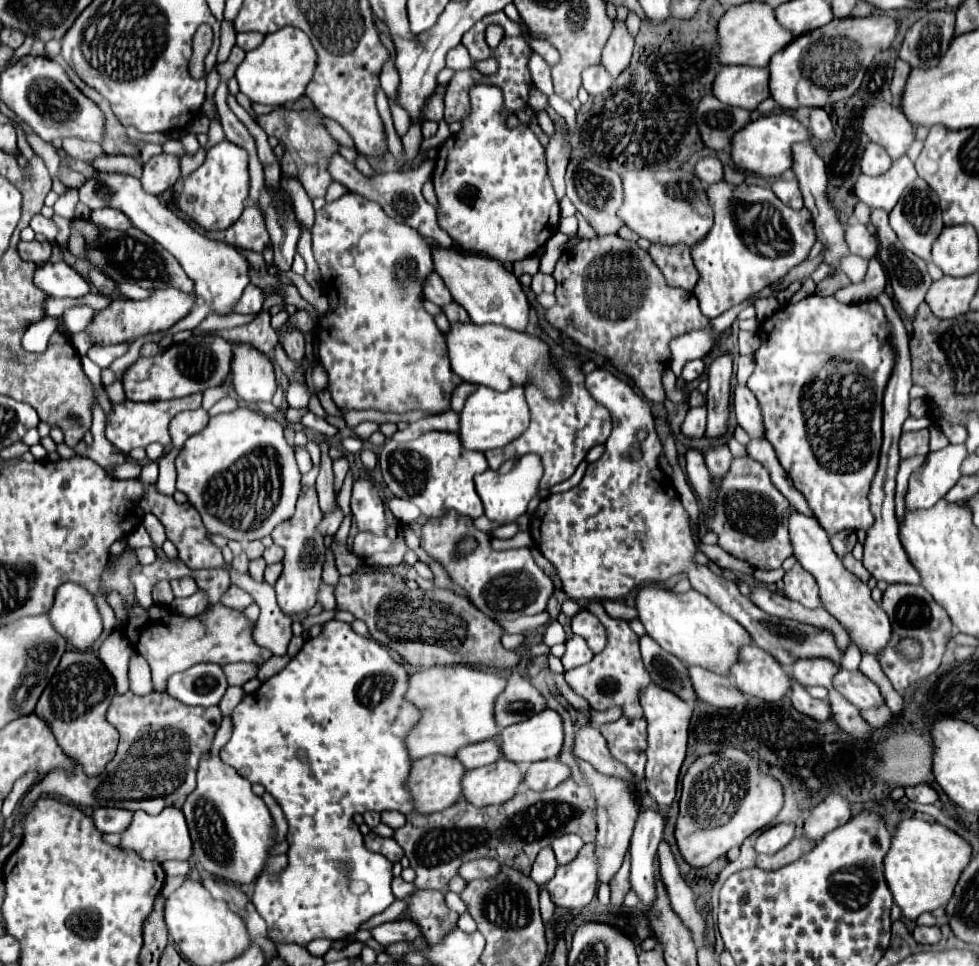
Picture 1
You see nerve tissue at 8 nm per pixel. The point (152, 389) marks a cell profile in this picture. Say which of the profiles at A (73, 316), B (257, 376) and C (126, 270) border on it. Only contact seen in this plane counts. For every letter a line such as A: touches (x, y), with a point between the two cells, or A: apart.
A: apart
B: touches (232, 360)
C: apart

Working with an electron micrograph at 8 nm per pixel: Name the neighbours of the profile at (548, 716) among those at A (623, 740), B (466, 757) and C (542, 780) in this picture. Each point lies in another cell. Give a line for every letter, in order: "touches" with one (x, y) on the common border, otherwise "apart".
A: apart
B: touches (500, 747)
C: touches (545, 759)

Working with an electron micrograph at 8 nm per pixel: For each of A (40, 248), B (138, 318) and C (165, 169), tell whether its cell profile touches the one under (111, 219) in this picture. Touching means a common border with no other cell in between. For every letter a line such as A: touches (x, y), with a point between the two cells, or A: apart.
A: apart
B: apart
C: apart

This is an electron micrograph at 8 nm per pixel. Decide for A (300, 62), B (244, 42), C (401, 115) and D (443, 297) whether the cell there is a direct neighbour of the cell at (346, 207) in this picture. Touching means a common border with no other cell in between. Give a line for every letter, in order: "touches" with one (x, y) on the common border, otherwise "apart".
A: apart
B: apart
C: apart
D: touches (422, 284)

